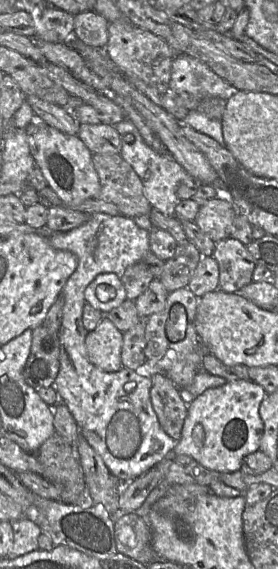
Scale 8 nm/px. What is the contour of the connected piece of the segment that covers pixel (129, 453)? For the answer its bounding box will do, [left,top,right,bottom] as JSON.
[49,213,177,481]

